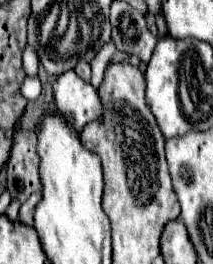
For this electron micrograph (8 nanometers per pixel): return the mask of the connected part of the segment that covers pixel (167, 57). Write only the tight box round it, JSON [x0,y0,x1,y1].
[145,37,193,139]

